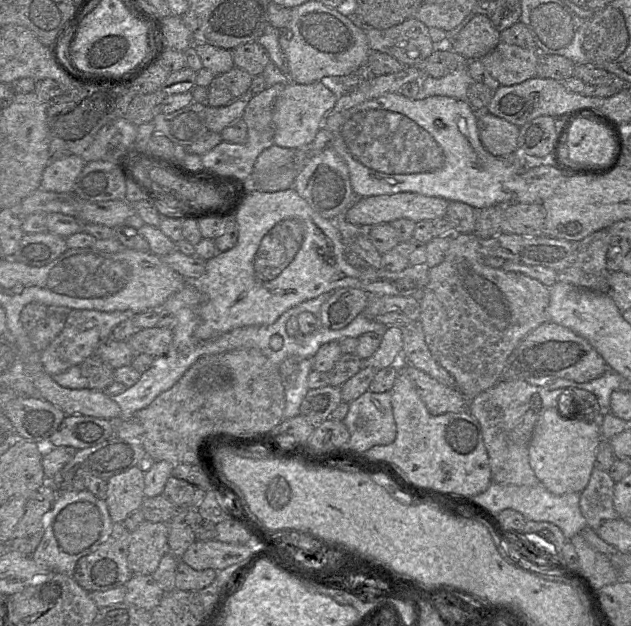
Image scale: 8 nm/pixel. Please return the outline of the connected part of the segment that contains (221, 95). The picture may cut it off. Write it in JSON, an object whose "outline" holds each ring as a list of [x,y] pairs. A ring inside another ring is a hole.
{"outline":[[[237,67],[215,75],[208,86],[207,106],[223,107],[231,104],[249,90],[252,79],[253,76]]]}

